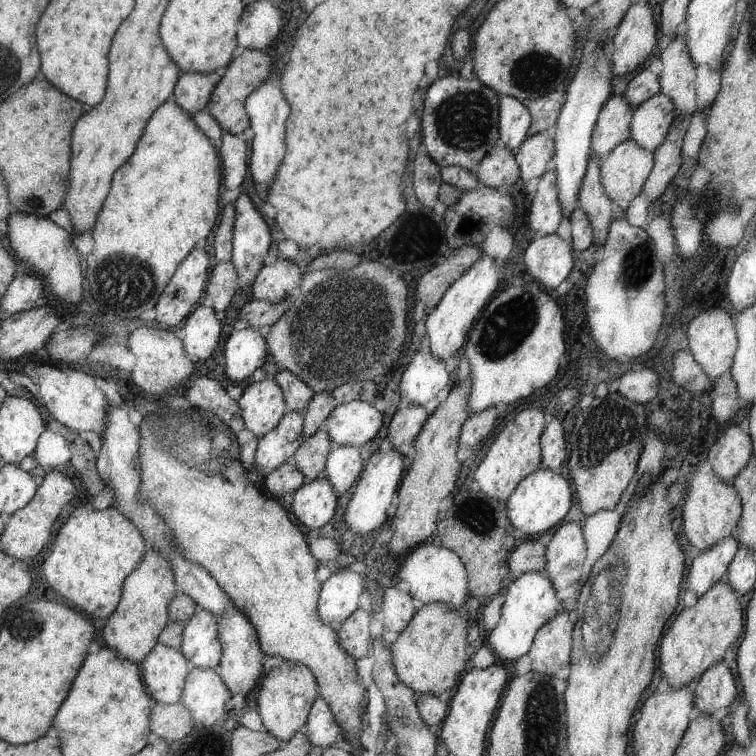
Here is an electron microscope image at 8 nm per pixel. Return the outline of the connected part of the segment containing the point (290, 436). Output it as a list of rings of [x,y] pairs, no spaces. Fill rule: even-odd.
[[[290,411],[269,433],[259,439],[255,458],[256,472],[270,474],[294,456],[303,444],[304,411]]]

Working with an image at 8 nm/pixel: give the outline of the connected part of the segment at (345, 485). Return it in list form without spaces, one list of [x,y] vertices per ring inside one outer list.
[[[335,446],[327,457],[326,477],[331,481],[332,486],[344,495],[346,490],[362,476],[362,458],[358,447]]]

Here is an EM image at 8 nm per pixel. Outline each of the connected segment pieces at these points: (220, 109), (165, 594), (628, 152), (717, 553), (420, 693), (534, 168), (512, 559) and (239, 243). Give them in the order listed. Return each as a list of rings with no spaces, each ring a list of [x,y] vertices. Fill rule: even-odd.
[[[242,49],[235,54],[228,65],[228,71],[216,85],[207,109],[221,124],[224,131],[240,134],[251,126],[250,115],[247,113],[246,100],[273,72],[272,58],[267,52],[258,52],[258,49]]]
[[[149,549],[138,568],[124,579],[120,602],[102,630],[108,647],[119,651],[120,659],[141,663],[158,645],[160,633],[170,624],[170,604],[176,594],[174,566],[156,549]]]
[[[631,138],[616,146],[600,164],[607,193],[625,211],[651,176],[655,155]]]
[[[726,537],[705,553],[699,554],[688,571],[685,588],[690,588],[699,600],[712,586],[726,577],[740,547],[741,544],[734,537]]]
[[[435,602],[424,605],[424,608],[420,609],[419,612],[412,617],[410,624],[400,633],[390,648],[393,654],[393,663],[399,677],[409,687],[412,687],[412,690],[415,690],[419,713],[426,721],[426,724],[429,724],[434,730],[438,729],[438,724],[440,724],[448,714],[449,703],[444,697],[461,681],[460,678],[463,678],[462,674],[464,674],[466,662],[468,662],[468,656],[466,656],[468,640],[466,640],[466,636],[469,636],[469,622],[461,612],[462,611],[448,606],[445,602]]]
[[[546,132],[530,135],[515,155],[521,178],[526,184],[532,178],[541,177],[551,167],[555,142]]]
[[[528,538],[521,542],[520,546],[517,546],[508,557],[512,572],[517,577],[532,571],[544,573],[547,564],[546,552],[547,546],[538,542],[537,539]]]
[[[246,192],[240,193],[238,199],[233,204],[236,216],[233,230],[233,251],[232,262],[239,273],[239,281],[241,287],[252,284],[260,269],[264,266],[264,256],[270,250],[270,244],[274,240],[274,236],[270,234],[270,228],[266,219],[262,216],[256,203]]]

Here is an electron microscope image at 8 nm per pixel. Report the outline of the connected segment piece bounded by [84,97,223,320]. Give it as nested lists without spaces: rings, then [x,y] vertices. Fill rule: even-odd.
[[[174,97],[160,105],[138,141],[132,162],[128,162],[124,170],[116,170],[112,198],[104,201],[91,230],[94,248],[84,260],[84,276],[86,289],[90,290],[92,298],[106,308],[116,308],[118,316],[120,308],[124,308],[124,318],[130,320],[154,308],[182,260],[192,252],[194,244],[206,239],[216,226],[222,181],[223,161],[218,156],[218,149],[200,130],[193,116]]]

